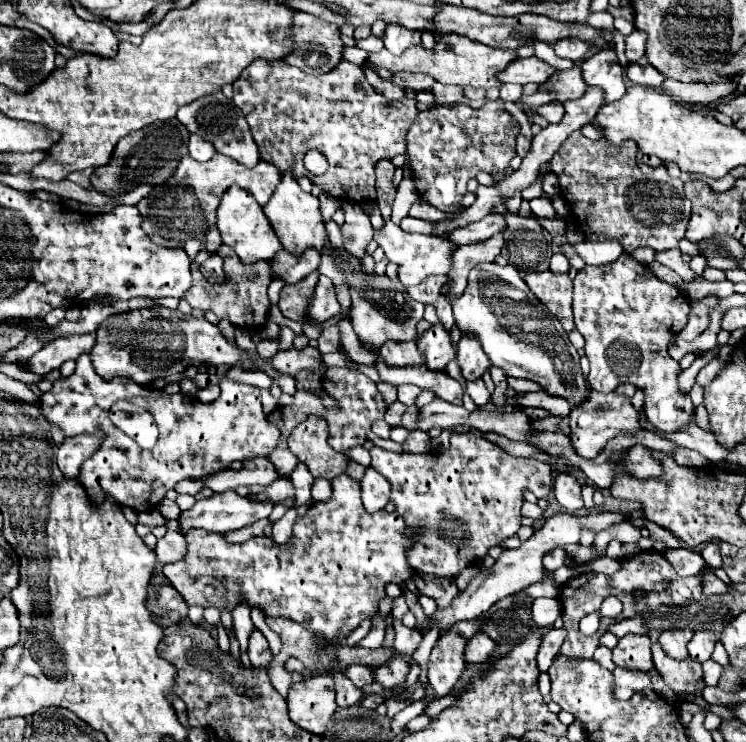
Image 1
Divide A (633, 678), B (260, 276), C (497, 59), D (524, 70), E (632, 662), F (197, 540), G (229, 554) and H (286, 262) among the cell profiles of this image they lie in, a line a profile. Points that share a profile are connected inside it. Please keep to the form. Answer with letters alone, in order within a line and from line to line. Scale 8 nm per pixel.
A
B
C
D
E
F G
H

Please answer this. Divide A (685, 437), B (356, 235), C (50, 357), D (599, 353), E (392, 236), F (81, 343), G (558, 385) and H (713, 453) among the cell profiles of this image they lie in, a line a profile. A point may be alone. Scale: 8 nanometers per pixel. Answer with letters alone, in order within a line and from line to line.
A H
B
C F
D
E
G

